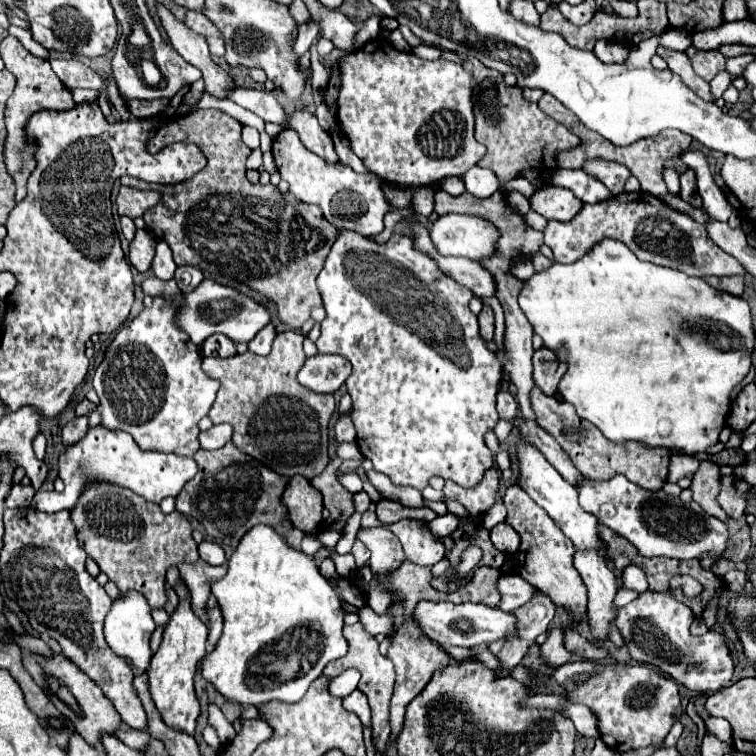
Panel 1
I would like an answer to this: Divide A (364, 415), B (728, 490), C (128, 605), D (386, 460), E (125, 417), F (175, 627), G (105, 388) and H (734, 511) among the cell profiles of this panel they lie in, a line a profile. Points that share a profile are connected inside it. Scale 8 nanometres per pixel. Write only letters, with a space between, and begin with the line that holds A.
A D
B H
C
E G
F

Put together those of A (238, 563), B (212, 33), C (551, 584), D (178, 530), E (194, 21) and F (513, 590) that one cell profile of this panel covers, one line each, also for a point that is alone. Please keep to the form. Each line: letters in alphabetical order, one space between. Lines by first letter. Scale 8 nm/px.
A
B E
C
D
F

